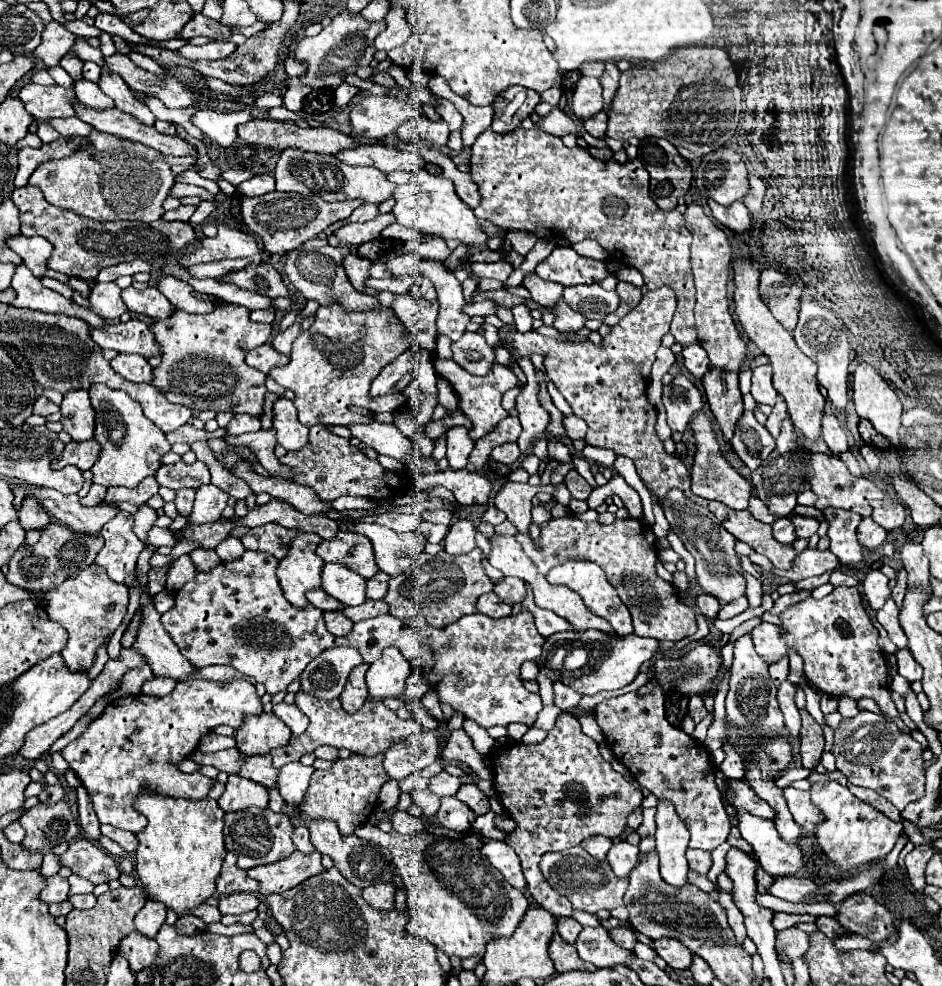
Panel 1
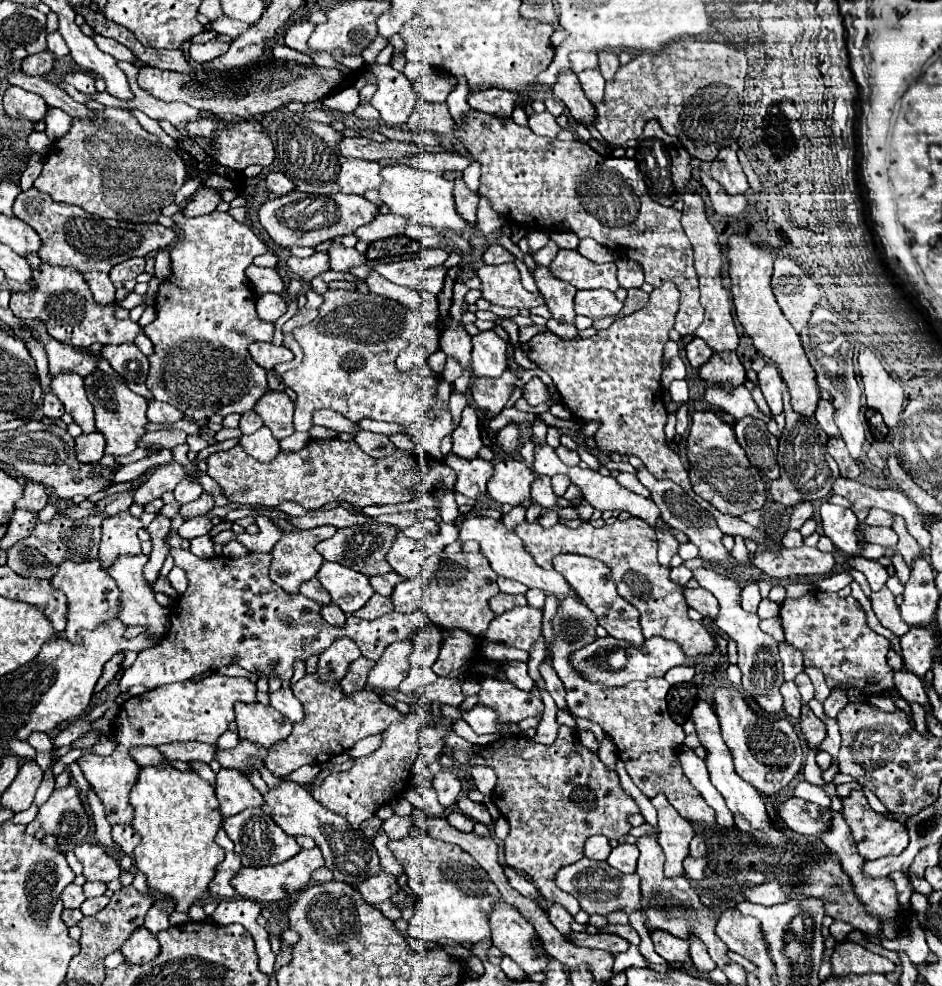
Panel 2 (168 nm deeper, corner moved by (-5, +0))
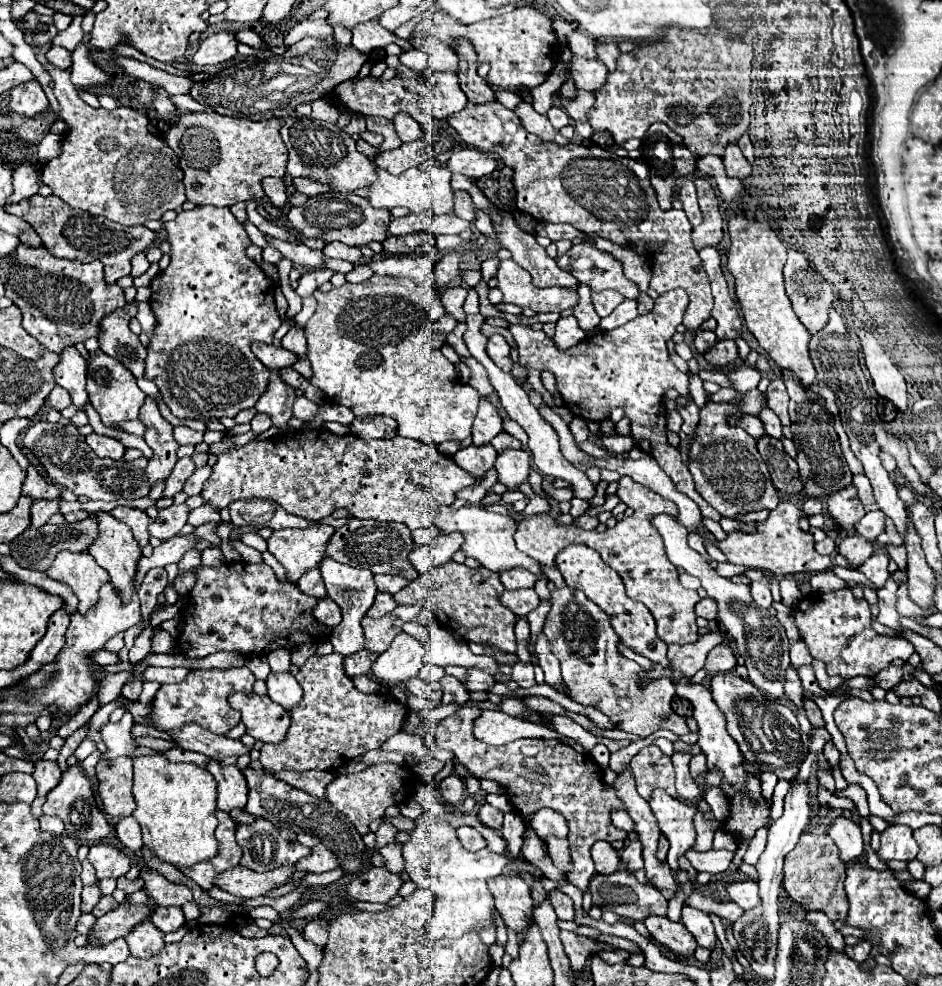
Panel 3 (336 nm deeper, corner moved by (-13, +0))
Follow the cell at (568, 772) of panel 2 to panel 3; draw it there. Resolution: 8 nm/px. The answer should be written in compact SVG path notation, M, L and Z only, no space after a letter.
M463 706L453 716L441 720L435 726L437 746L451 750L457 761L475 778L495 780L499 786L503 786L503 792L511 800L513 810L525 820L529 820L541 808L553 808L563 814L569 824L571 850L571 870L567 872L567 880L585 894L587 884L595 874L591 860L593 842L615 842L627 838L627 832L615 828L611 822L611 812L615 808L623 808L615 786L603 782L603 770L599 764L593 762L591 756L581 754L559 740L515 740L503 746L483 744L473 736L475 716L479 716L479 708Z

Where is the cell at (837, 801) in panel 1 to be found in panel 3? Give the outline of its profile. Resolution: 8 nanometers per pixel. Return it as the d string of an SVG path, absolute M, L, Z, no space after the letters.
M893 824L881 834L879 858L887 860L913 860L917 856L917 844L913 840L913 830L903 824Z

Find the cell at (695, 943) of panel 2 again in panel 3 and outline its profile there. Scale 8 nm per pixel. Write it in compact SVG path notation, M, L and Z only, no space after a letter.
M683 906L681 922L695 936L695 940L697 940L699 946L709 948L709 950L713 950L717 946L717 936L715 936L715 930L713 930L713 924L711 924L707 912L701 912L701 910Z

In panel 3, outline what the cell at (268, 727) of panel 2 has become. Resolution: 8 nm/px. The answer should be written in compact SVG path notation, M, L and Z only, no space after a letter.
M231 694L229 704L243 714L247 734L265 744L279 744L291 726L291 716L285 708L279 708L269 696L257 694Z

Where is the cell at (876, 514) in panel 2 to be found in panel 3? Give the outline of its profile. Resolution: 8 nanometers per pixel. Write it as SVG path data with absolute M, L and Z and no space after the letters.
M873 510L873 512L867 512L857 524L855 524L855 530L857 534L861 534L865 540L869 542L875 542L875 538L883 532L885 528L885 514L881 510Z

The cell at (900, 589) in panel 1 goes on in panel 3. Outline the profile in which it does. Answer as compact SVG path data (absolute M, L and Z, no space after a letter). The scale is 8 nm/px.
M887 546L887 552L897 562L899 570L907 570L907 550L905 550L905 546Z

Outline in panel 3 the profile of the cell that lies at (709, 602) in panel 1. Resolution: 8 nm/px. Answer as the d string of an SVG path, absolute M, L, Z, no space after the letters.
M709 596L707 598L701 598L697 602L697 606L695 606L695 612L697 612L697 616L703 616L707 620L715 620L717 618L717 604Z

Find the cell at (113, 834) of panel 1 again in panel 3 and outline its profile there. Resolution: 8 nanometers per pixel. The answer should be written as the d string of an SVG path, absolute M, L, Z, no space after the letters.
M127 816L127 818L119 820L119 824L115 826L115 834L131 852L139 852L141 850L141 846L143 846L141 828L139 828L137 820L133 820L133 816Z

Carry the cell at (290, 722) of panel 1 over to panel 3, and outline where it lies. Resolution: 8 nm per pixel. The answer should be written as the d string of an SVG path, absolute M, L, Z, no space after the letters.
M269 674L267 678L267 688L269 688L269 698L277 704L281 704L285 710L293 710L299 706L303 688L291 674Z

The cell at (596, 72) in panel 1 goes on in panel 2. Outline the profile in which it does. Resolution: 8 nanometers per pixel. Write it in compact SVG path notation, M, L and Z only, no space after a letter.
M571 52L571 70L577 74L585 68L597 68L595 52Z

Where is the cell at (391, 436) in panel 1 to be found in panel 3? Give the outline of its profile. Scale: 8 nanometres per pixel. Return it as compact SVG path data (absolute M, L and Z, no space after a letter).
M297 396L295 404L293 404L293 416L303 420L303 422L311 422L315 416L319 414L319 406L311 400L307 400L305 396Z

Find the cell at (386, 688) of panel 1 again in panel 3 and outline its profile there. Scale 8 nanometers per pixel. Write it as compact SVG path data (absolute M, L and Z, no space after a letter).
M401 632L391 646L375 660L371 672L383 684L403 684L409 678L415 678L423 666L425 648L419 640Z

